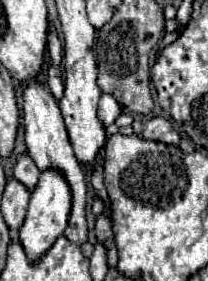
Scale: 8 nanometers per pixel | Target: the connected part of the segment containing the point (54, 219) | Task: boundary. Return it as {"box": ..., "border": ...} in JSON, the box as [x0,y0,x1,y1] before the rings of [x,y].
{"box":[19,169,73,261],"border":[[[57,169],[41,171],[39,183],[31,193],[31,203],[29,203],[25,223],[19,229],[19,239],[31,261],[41,259],[43,251],[47,251],[55,243],[55,239],[65,231],[69,215],[71,215],[71,205],[73,205],[73,197],[71,197],[71,187],[69,187],[65,175]]]}

